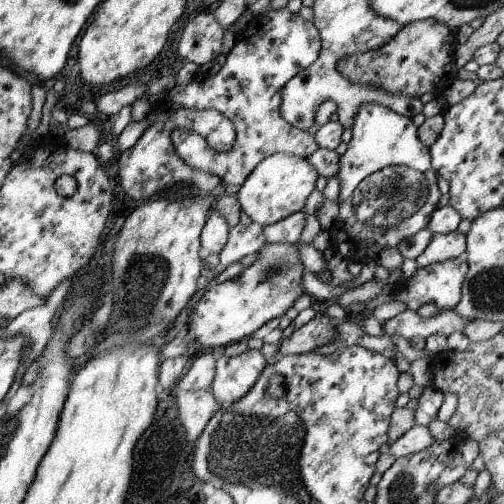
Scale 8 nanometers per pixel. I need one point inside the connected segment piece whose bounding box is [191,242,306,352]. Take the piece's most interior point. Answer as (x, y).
(228, 312)

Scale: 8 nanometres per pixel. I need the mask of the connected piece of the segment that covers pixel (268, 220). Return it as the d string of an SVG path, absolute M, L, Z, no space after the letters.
M274 153L262 160L245 178L237 193L237 199L241 210L250 216L253 222L265 227L302 211L308 196L317 188L318 180L318 171L308 159L290 153Z

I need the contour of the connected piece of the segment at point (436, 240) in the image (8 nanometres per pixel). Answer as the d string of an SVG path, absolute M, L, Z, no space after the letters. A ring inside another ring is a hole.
M458 229L449 233L433 234L427 248L415 258L418 268L455 259L464 255L467 249L466 235Z

